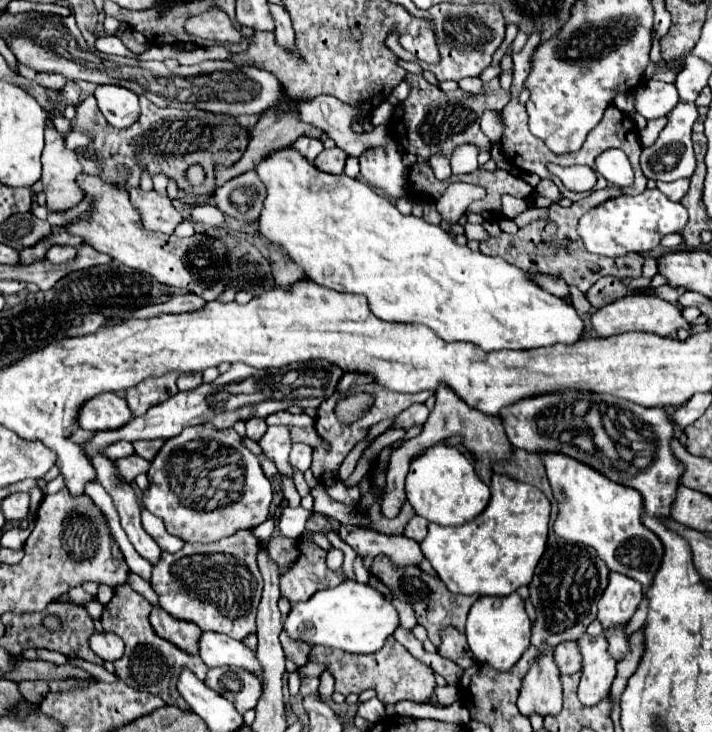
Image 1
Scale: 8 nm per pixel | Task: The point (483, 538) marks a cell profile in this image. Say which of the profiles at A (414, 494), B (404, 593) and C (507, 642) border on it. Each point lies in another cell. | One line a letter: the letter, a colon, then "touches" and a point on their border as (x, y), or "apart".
A: touches (468, 520)
B: touches (454, 592)
C: touches (497, 596)

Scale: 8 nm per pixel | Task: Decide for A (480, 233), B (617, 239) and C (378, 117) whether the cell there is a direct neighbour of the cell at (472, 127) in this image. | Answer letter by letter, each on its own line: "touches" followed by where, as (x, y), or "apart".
A: apart
B: apart
C: touches (390, 116)

